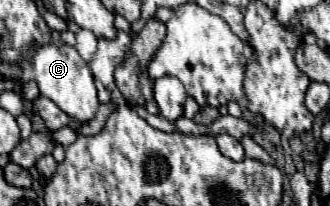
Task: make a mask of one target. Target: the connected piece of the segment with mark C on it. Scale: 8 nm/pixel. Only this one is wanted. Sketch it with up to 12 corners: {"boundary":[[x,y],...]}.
{"boundary":[[40,46],[32,74],[40,94],[72,120],[100,102],[88,64],[72,46]]}

